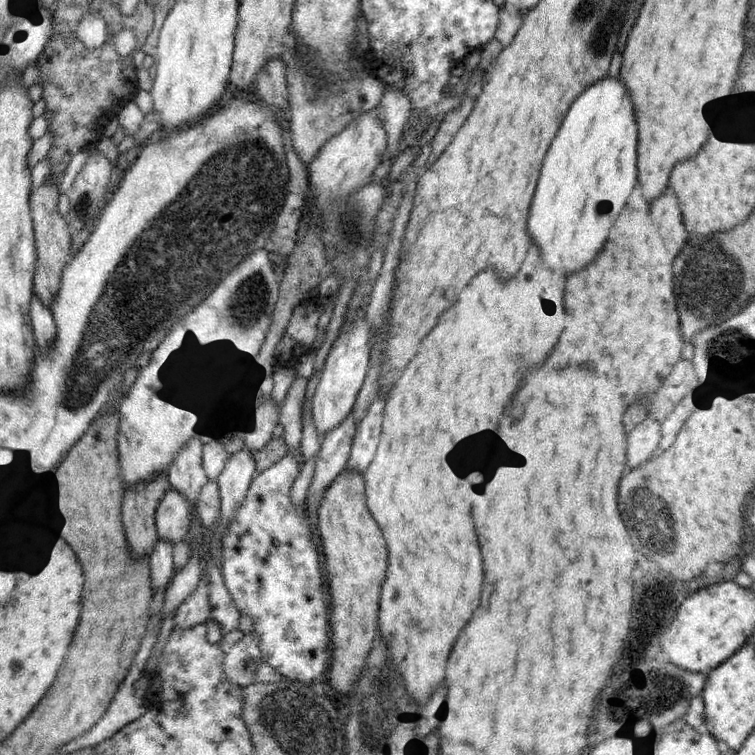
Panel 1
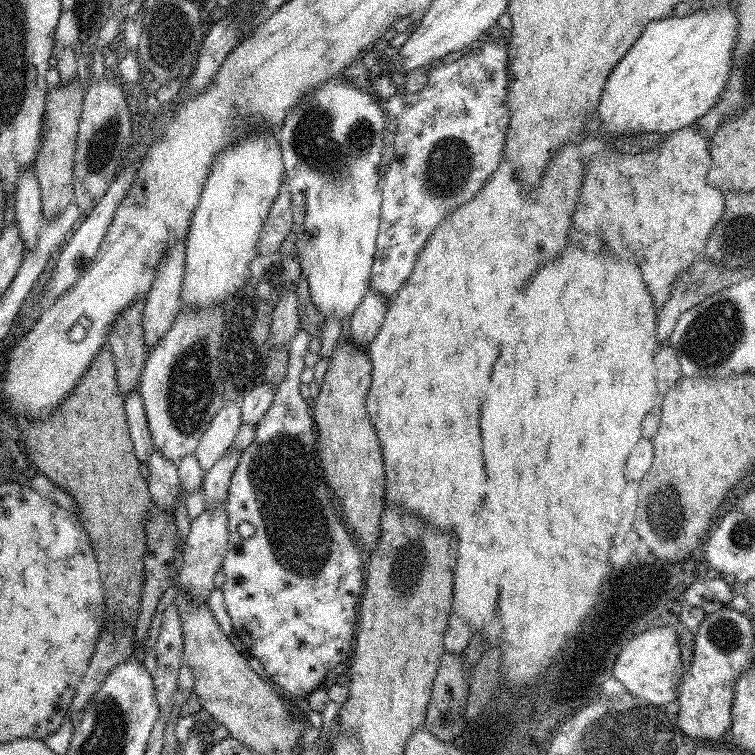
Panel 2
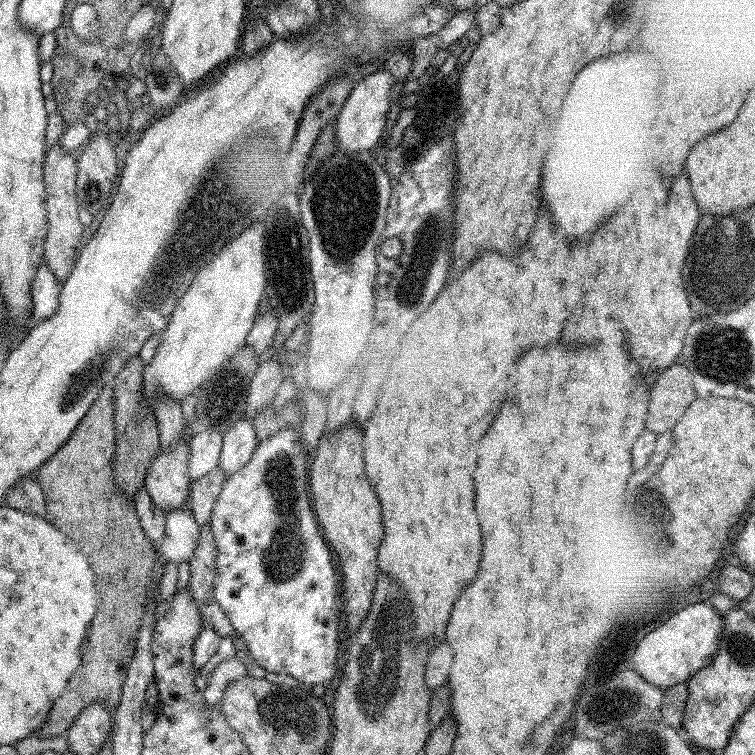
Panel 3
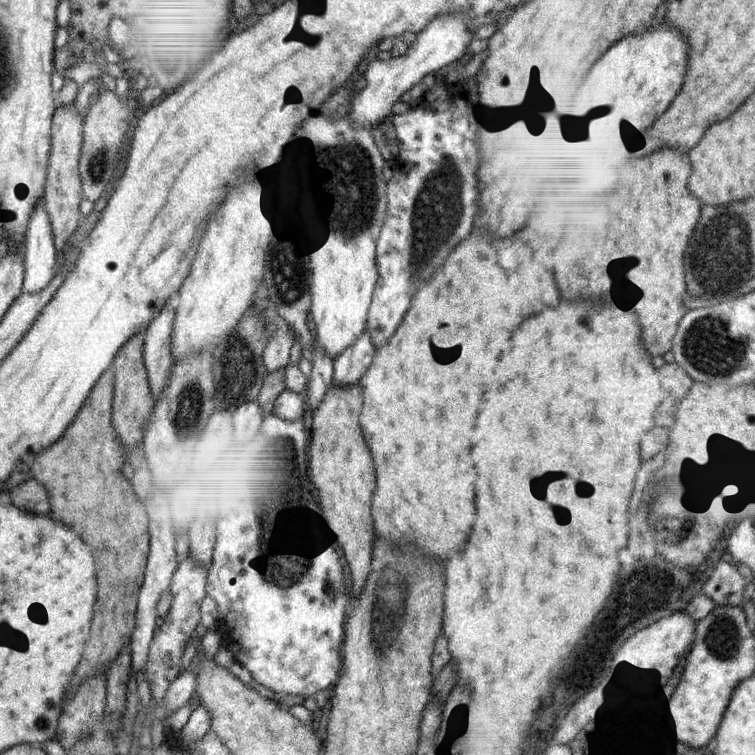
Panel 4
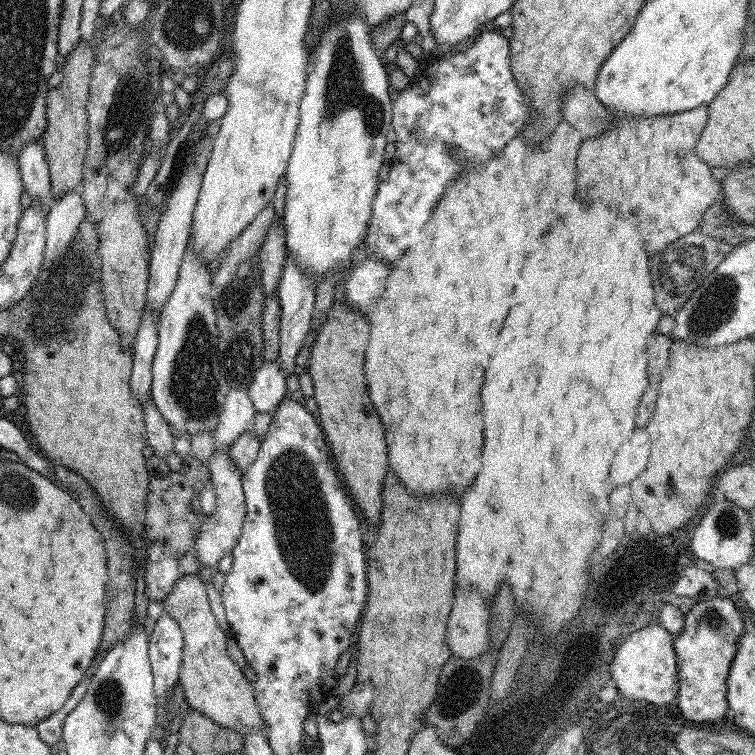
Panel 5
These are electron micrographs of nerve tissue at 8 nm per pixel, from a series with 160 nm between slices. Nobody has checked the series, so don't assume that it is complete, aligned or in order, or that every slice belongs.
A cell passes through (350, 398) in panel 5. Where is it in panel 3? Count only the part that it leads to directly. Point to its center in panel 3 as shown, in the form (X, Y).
(345, 505)

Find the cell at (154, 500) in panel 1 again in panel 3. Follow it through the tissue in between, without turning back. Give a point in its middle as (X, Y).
(138, 436)

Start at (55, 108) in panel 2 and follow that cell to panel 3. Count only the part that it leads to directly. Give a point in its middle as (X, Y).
(65, 232)

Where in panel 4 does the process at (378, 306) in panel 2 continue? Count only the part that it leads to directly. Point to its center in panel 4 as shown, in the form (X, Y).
(348, 370)

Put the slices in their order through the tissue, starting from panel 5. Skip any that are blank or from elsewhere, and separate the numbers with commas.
5, 2, 4, 3, 1

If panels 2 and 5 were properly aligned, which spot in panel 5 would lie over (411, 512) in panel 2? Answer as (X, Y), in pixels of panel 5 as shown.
(411, 520)

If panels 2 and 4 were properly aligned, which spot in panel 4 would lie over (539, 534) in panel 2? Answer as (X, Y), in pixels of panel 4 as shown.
(537, 523)

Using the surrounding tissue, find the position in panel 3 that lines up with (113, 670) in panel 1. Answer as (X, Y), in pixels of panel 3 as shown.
(123, 668)

